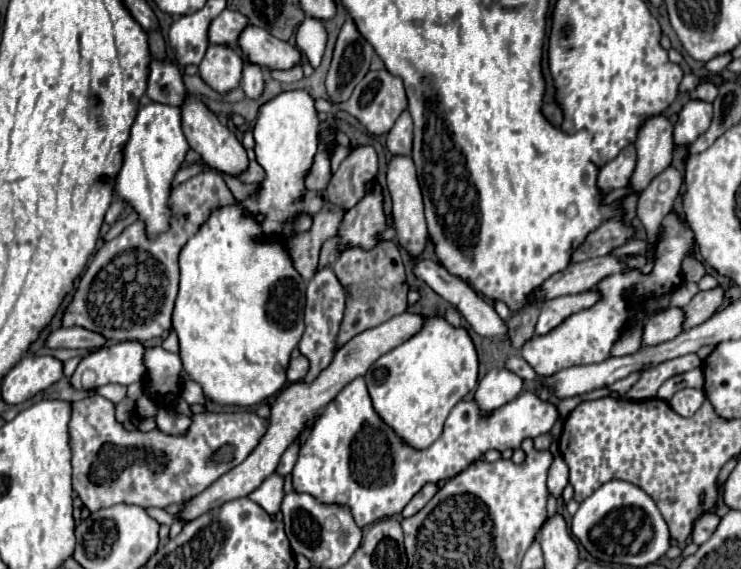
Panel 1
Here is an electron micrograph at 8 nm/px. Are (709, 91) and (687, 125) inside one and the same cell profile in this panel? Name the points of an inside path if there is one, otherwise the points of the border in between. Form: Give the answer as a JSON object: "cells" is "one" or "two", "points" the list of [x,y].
{"cells":"two","points":[[691,98],[700,99],[706,102],[712,102]]}

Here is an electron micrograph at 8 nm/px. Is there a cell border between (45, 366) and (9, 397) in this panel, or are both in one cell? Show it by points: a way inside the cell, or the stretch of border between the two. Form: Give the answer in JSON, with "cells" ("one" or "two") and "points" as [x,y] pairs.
{"cells":"one","points":[[39,384]]}

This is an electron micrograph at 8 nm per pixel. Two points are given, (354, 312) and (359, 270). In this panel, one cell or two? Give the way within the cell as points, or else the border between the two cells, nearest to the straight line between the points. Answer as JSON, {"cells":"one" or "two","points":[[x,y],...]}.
{"cells":"one","points":[[361,291]]}

